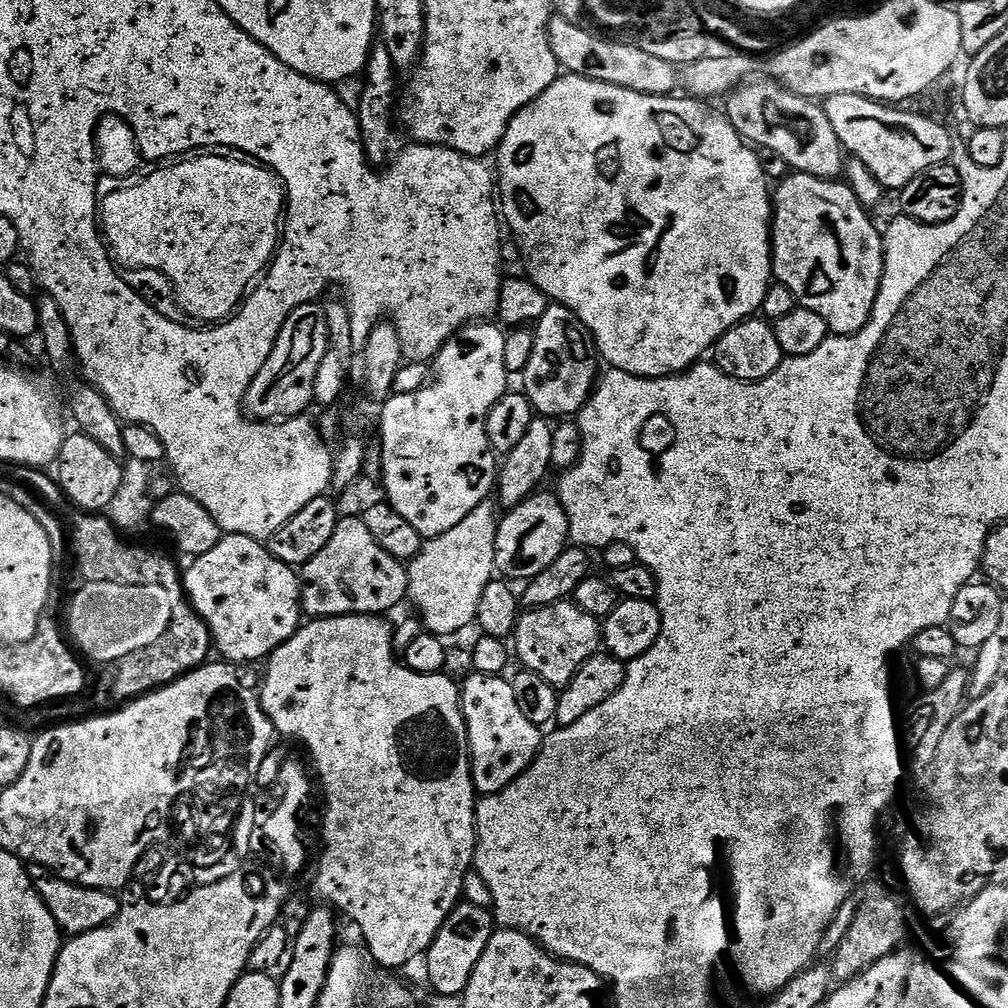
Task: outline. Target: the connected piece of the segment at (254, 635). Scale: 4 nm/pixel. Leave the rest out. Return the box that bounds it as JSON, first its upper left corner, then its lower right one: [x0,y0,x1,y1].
[182,535,302,666]

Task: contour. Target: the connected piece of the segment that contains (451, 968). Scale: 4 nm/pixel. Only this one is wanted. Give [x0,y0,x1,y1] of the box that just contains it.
[428,902,498,997]

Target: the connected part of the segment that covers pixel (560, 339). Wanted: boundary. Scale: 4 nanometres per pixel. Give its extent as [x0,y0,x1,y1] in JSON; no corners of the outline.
[522,302,598,418]

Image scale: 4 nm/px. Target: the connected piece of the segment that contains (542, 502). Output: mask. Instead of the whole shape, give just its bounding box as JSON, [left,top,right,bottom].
[494,490,569,582]

